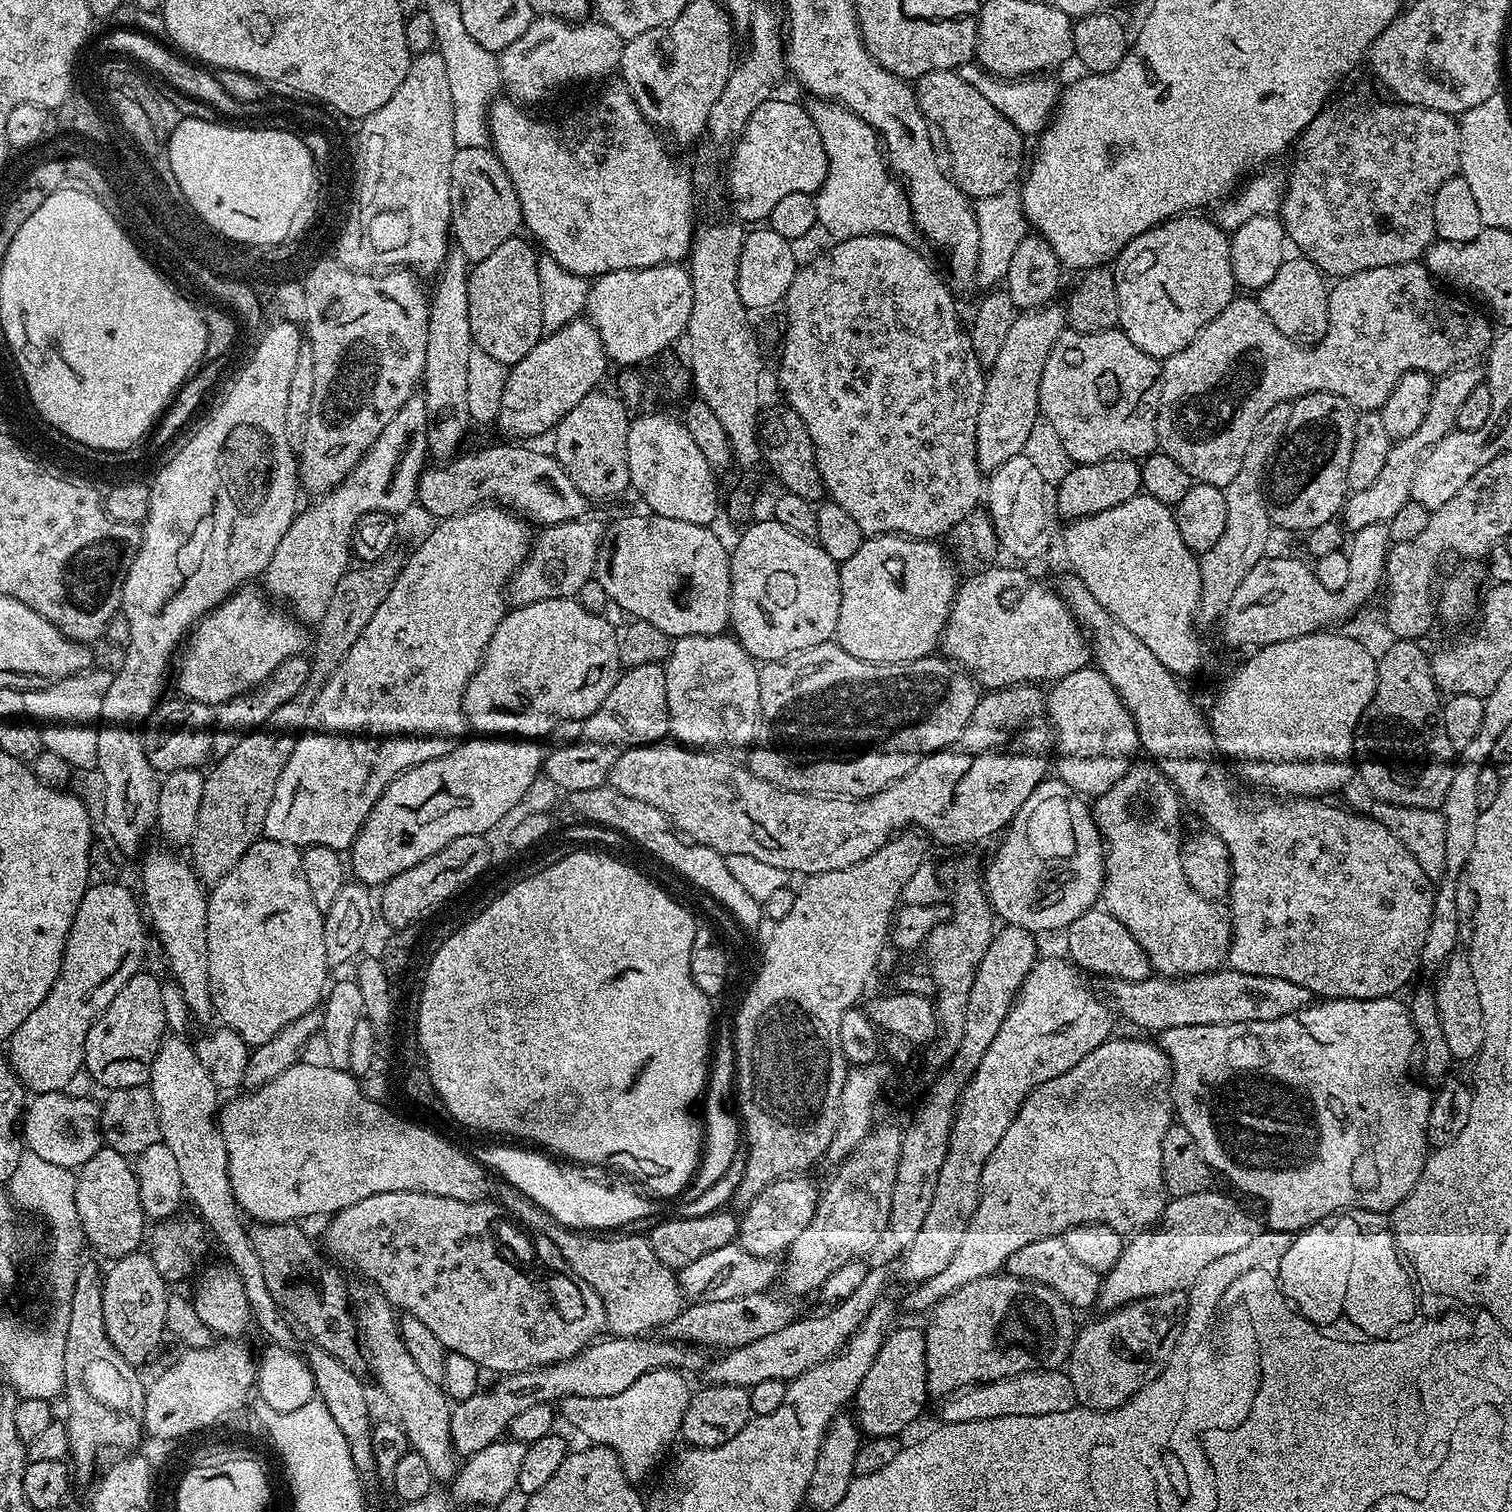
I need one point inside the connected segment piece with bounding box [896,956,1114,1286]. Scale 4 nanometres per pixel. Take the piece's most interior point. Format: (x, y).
(1055, 1020)

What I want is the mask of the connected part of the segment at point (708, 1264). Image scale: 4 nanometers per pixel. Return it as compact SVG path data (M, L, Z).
M733 1242L719 1250L710 1250L710 1254L702 1254L690 1266L679 1269L678 1279L680 1291L689 1301L726 1302L729 1298L746 1298L746 1294L769 1291L775 1280L777 1283L778 1264L771 1256L755 1256Z

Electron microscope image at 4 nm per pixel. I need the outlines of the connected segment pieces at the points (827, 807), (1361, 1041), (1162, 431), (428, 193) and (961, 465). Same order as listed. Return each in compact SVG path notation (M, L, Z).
M1012 684L1008 688L998 688L988 690L983 693L976 701L976 709L966 726L966 730L960 736L960 739L953 742L952 747L943 748L940 752L932 752L929 756L921 756L920 761L905 774L900 780L895 780L883 792L873 796L865 796L860 799L845 798L842 796L829 796L827 794L813 794L811 792L788 792L785 788L779 788L776 784L766 782L758 778L743 763L731 764L731 759L725 758L720 754L713 754L708 750L693 750L687 746L681 746L679 743L657 742L654 744L641 744L638 748L628 748L614 762L610 784L626 794L627 797L638 798L639 801L648 802L651 806L656 806L662 814L668 816L672 821L672 827L676 832L683 834L689 841L705 844L706 847L712 847L724 857L734 854L752 855L767 865L781 867L791 874L803 874L804 876L813 876L819 872L833 872L849 868L855 864L860 864L863 860L870 859L876 851L892 839L893 835L909 826L927 834L933 841L940 844L976 844L979 840L984 840L987 836L1003 833L1011 824L1012 819L1022 810L1022 802L1034 794L1034 790L1049 775L1050 757L1054 752L1054 733L1051 724L1048 722L1048 702L1045 693L1039 692L1036 684Z
M1383 996L1377 1000L1330 1000L1321 999L1300 1008L1291 1016L1275 1018L1268 1022L1238 1022L1234 1025L1177 1026L1159 1033L1158 1043L1170 1058L1174 1069L1174 1116L1190 1130L1194 1146L1211 1166L1213 1173L1225 1176L1236 1188L1257 1196L1265 1204L1268 1215L1267 1227L1274 1232L1298 1233L1304 1228L1325 1220L1328 1216L1345 1210L1391 1213L1414 1190L1418 1174L1422 1174L1424 1162L1430 1155L1428 1119L1433 1093L1427 1087L1419 1088L1408 1077L1408 1067L1414 1064L1417 1051L1416 1031L1412 1025L1409 1005L1400 998Z
M1420 262L1378 266L1374 270L1362 270L1358 274L1339 277L1330 288L1326 334L1311 346L1299 344L1296 340L1286 338L1286 334L1282 334L1282 330L1278 330L1278 326L1274 326L1274 322L1270 322L1270 318L1266 318L1259 299L1240 300L1241 298L1234 298L1228 303L1226 310L1222 310L1222 314L1218 314L1218 318L1211 320L1197 334L1194 342L1190 342L1190 346L1178 350L1178 354L1167 357L1163 361L1160 377L1160 409L1156 415L1156 442L1159 451L1166 453L1170 458L1174 458L1174 462L1178 462L1178 466L1182 466L1182 470L1186 470L1186 474L1195 483L1224 488L1230 482L1234 482L1235 476L1238 475L1238 469L1242 467L1242 458L1246 458L1246 450L1254 438L1254 430L1258 426L1258 422L1262 422L1262 414L1266 414L1266 410L1270 410L1270 406L1295 402L1301 396L1311 392L1333 392L1346 398L1346 402L1350 402L1352 407L1360 412L1374 412L1382 407L1386 398L1390 398L1390 390L1394 390L1394 386L1398 386L1398 378L1402 378L1408 372L1427 372L1429 376L1435 378L1443 376L1452 368L1458 368L1475 361L1472 360L1475 356L1483 357L1492 346L1494 328L1488 325L1487 318L1478 309L1471 308L1466 301L1459 300L1456 296L1447 296L1439 286L1441 287L1432 273Z
M440 51L413 56L406 78L402 78L398 90L390 94L386 106L378 106L378 110L363 117L363 121L368 123L368 128L360 124L358 132L364 135L364 152L368 152L368 172L364 172L364 208L360 208L356 224L352 224L347 235L343 236L344 244L340 246L343 264L356 272L406 268L421 277L435 277L444 267L450 251L450 162L454 162L457 149L454 142L454 102L450 102L450 82Z
M855 236L849 240L841 240L831 245L833 248L825 250L821 256L816 256L808 265L801 267L797 271L794 282L790 286L790 290L784 295L782 301L782 309L784 308L784 337L780 340L780 365L776 368L776 380L780 383L780 388L784 391L783 399L789 408L795 410L798 418L802 418L802 422L806 426L806 430L810 430L810 442L814 442L814 458L818 462L818 474L824 483L824 491L827 499L833 504L842 506L842 510L846 510L846 514L850 514L850 518L854 518L854 522L858 522L861 533L865 537L882 536L885 534L895 534L897 536L906 536L914 540L936 540L944 538L948 531L955 524L963 525L967 521L971 512L978 507L982 500L982 473L978 462L976 461L976 431L978 430L978 410L982 410L982 398L984 397L984 382L986 372L974 354L971 348L971 338L966 331L965 325L960 325L960 320L956 317L956 300L952 297L953 289L946 283L945 277L932 269L932 264L907 240L899 240L893 236Z

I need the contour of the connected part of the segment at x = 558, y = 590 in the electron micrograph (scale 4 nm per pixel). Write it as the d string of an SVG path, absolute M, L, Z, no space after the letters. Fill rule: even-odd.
M581 518L545 527L533 541L528 557L516 569L506 589L509 601L515 606L532 605L550 598L579 597L586 582L593 579L596 570L596 555L605 525L596 520Z

